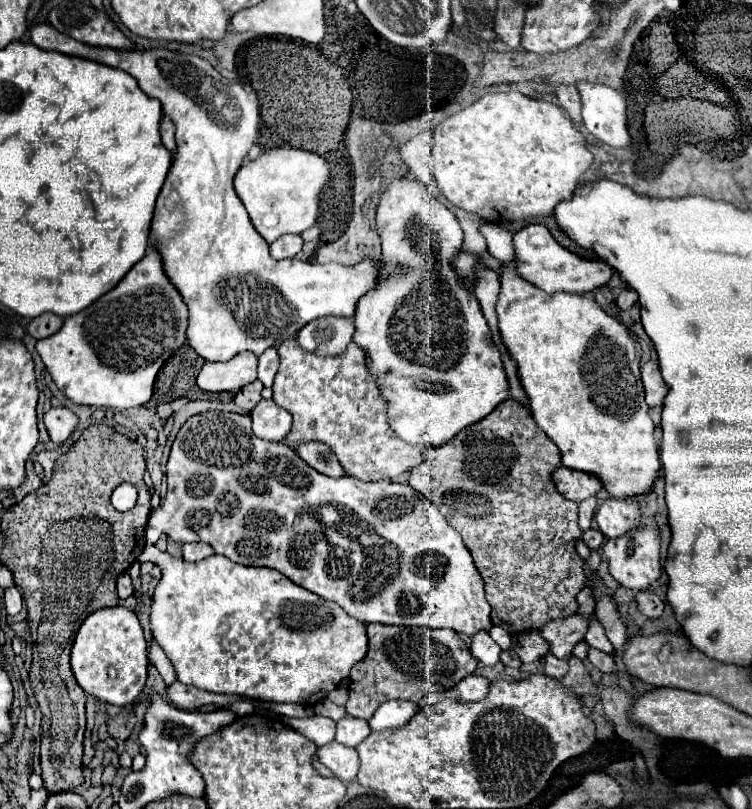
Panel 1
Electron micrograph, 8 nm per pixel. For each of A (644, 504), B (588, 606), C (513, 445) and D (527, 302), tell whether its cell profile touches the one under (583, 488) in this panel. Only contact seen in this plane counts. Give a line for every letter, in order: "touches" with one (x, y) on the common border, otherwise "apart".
A: apart
B: apart
C: touches (556, 487)
D: touches (585, 471)

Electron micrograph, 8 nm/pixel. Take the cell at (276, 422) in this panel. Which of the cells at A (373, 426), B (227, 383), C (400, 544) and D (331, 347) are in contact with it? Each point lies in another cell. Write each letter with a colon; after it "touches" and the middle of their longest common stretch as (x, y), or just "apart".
A: touches (289, 413)
B: apart
C: touches (260, 437)
D: apart

